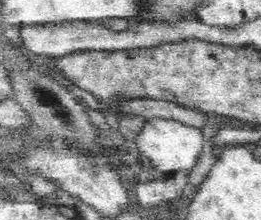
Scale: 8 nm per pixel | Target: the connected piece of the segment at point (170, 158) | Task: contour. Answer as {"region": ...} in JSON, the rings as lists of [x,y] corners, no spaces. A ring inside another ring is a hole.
{"region":[[[154,117],[145,120],[140,132],[135,136],[135,141],[130,142],[134,155],[146,156],[150,164],[164,172],[177,170],[191,170],[197,159],[207,147],[207,142],[200,129],[180,122],[173,118]]]}

